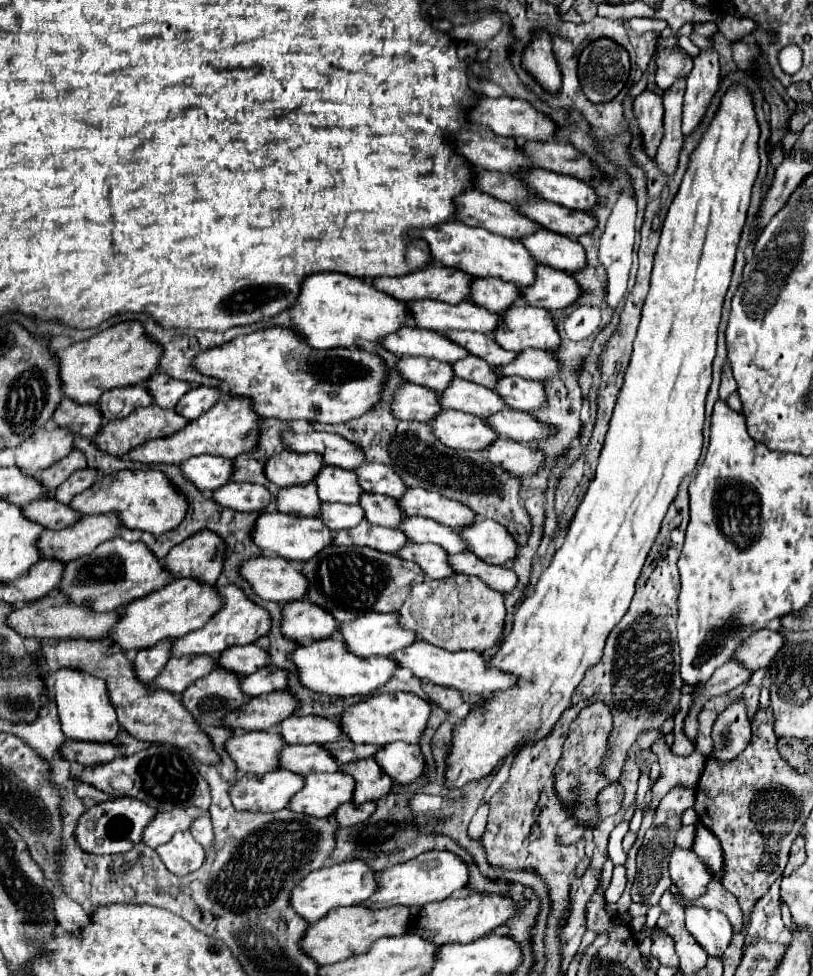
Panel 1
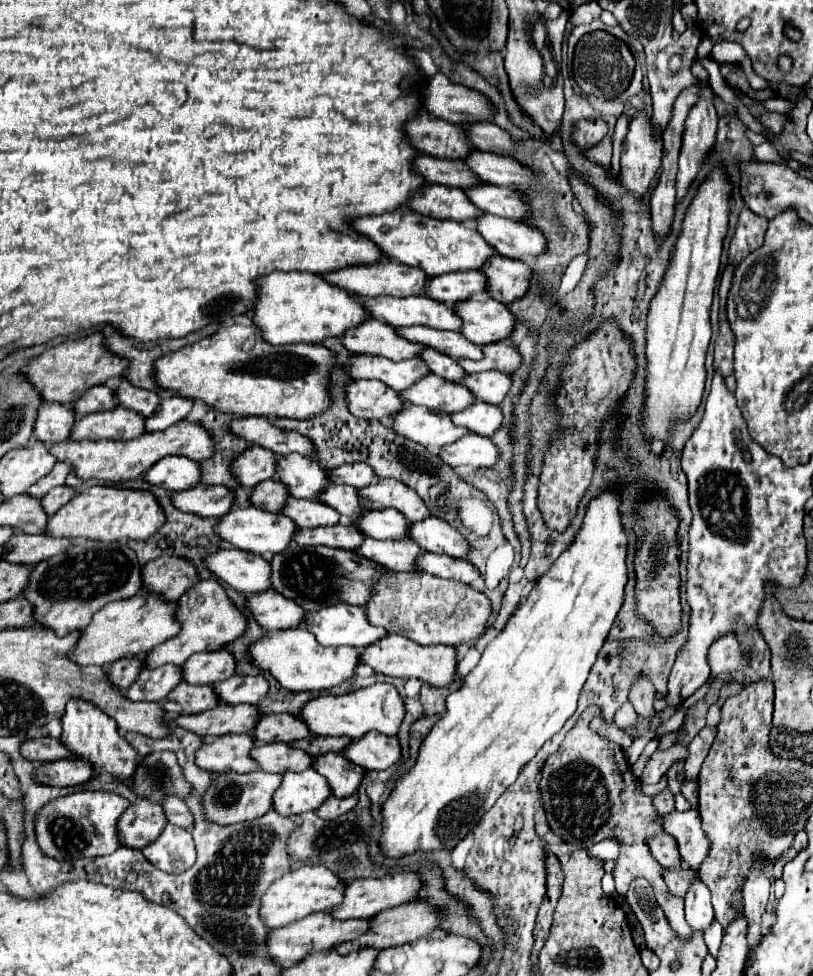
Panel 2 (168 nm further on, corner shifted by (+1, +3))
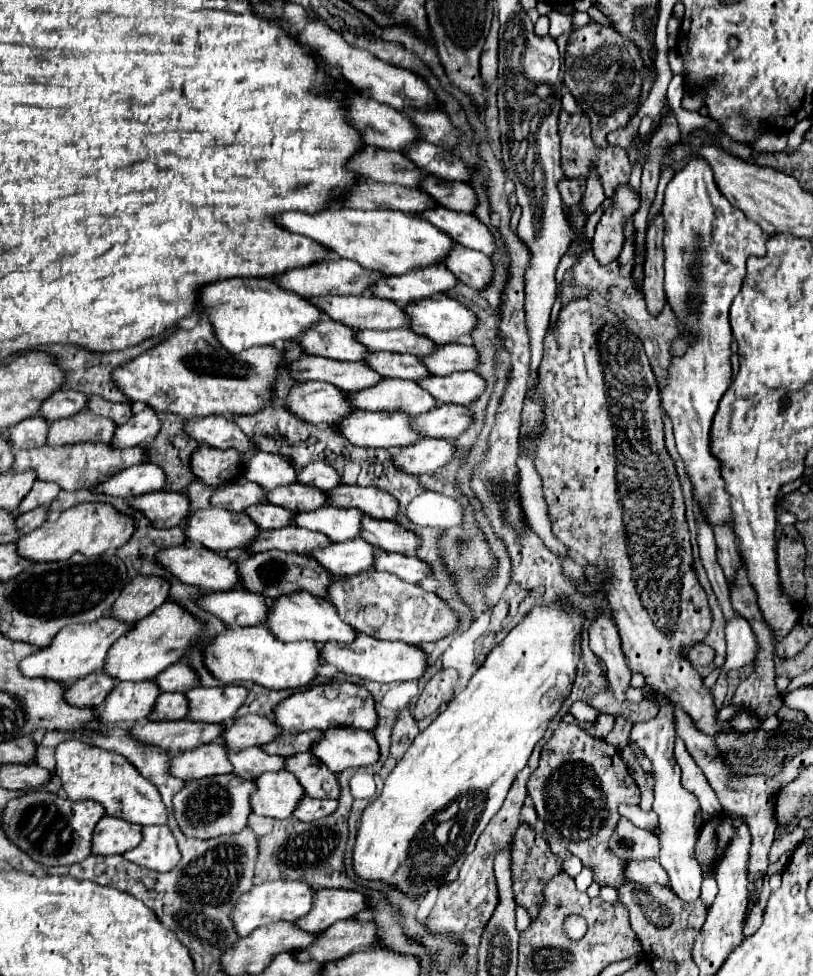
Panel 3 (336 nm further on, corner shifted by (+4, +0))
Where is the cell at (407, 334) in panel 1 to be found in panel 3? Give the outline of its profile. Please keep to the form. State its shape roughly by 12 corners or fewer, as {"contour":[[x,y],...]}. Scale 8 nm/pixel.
{"contour":[[324,317],[300,345],[340,361],[368,357],[356,329]]}

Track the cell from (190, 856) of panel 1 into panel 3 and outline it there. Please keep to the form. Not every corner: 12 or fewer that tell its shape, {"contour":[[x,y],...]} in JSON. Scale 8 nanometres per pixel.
{"contour":[[168,825],[144,827],[124,859],[170,871],[182,855]]}

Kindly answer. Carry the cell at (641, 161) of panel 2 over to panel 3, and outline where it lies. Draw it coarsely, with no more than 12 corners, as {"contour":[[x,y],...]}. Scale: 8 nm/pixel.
{"contour":[[618,185],[592,239],[596,259],[618,259],[640,193]]}

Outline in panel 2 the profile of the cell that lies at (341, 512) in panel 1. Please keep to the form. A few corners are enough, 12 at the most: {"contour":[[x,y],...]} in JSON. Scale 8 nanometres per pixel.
{"contour":[[287,498],[299,528],[337,524],[341,514],[319,500]]}

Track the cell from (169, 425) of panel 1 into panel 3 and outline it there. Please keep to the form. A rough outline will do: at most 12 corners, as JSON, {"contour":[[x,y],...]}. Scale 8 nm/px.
{"contour":[[84,411],[52,421],[48,445],[110,443],[116,423]]}

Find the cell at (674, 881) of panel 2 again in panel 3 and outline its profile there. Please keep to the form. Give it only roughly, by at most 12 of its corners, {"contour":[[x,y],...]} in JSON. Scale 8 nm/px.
{"contour":[[628,861],[628,881],[668,885],[658,861]]}

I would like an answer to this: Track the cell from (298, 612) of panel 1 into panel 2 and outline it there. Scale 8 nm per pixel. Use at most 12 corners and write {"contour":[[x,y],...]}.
{"contour":[[273,590],[245,606],[265,632],[295,628],[303,608]]}

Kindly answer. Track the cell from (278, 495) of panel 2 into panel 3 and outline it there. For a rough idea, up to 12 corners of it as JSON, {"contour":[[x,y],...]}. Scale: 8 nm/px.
{"contour":[[246,479],[216,489],[212,505],[246,511],[266,491]]}

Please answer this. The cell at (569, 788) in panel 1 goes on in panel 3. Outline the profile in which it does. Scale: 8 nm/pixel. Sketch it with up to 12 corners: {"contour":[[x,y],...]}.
{"contour":[[562,723],[528,795],[550,839],[618,889],[608,841],[640,789],[620,751]]}

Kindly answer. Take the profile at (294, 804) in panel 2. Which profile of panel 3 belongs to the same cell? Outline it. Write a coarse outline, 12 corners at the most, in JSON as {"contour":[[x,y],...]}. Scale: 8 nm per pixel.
{"contour":[[290,771],[256,779],[252,813],[286,819],[306,797]]}

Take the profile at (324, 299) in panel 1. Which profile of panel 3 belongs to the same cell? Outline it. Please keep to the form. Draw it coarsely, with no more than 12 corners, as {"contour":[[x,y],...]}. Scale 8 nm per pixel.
{"contour":[[266,277],[204,289],[230,353],[298,339],[322,319]]}

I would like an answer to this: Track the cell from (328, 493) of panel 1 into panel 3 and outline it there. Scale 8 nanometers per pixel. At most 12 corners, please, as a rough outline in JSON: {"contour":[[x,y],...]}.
{"contour":[[258,451],[244,461],[244,477],[264,491],[298,481],[284,455]]}

